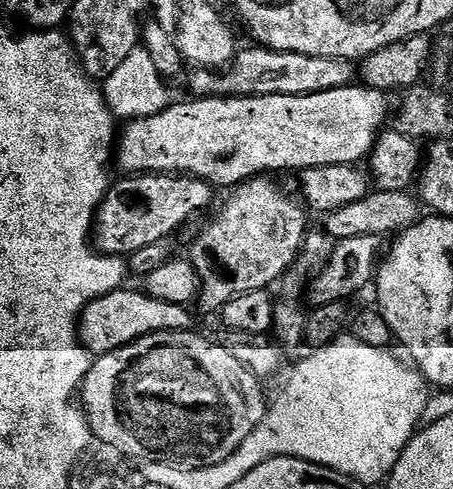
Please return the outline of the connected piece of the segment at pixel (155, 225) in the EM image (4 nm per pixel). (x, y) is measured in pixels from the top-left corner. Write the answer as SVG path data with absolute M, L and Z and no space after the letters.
M138 173L133 177L122 177L122 180L117 180L116 185L111 186L110 190L107 191L102 203L98 206L98 212L94 214L94 226L92 228L92 243L95 248L101 254L104 255L116 255L119 257L133 257L142 252L148 245L156 245L156 241L161 239L170 239L173 236L173 231L178 231L186 222L189 221L193 215L198 215L206 206L210 203L210 194L212 194L212 188L210 184L203 181L203 179L195 179L186 173Z

